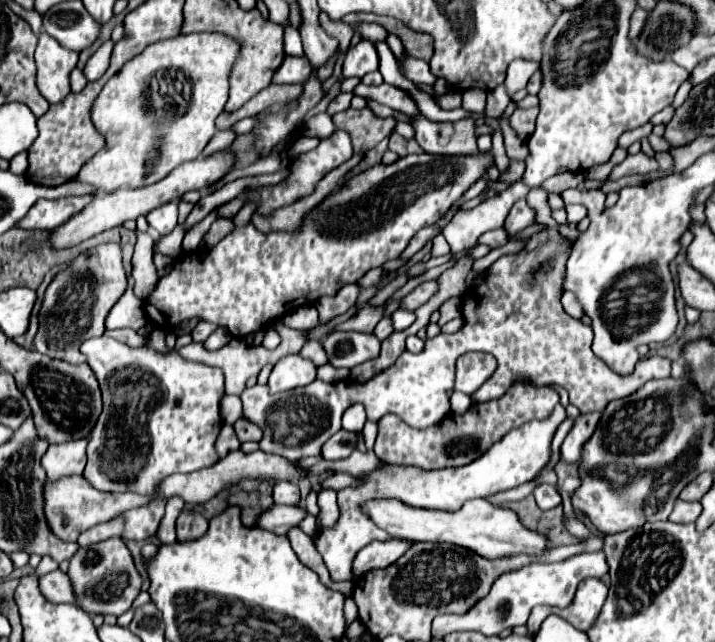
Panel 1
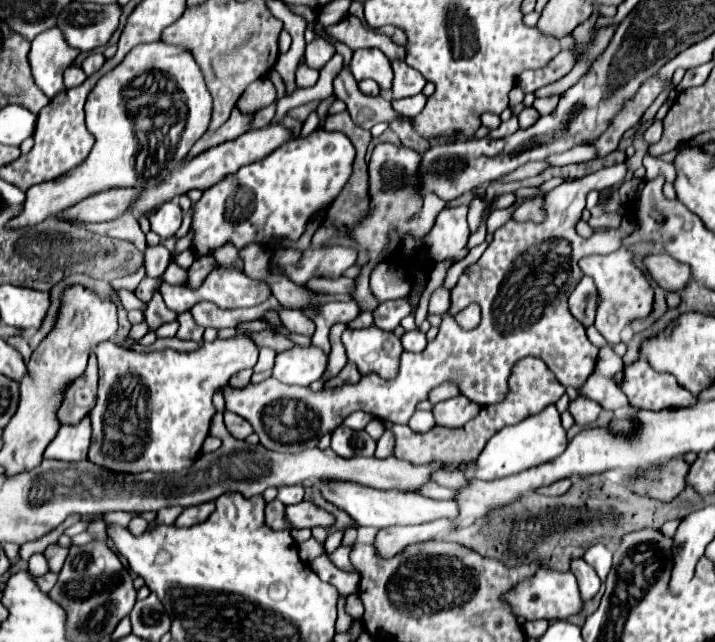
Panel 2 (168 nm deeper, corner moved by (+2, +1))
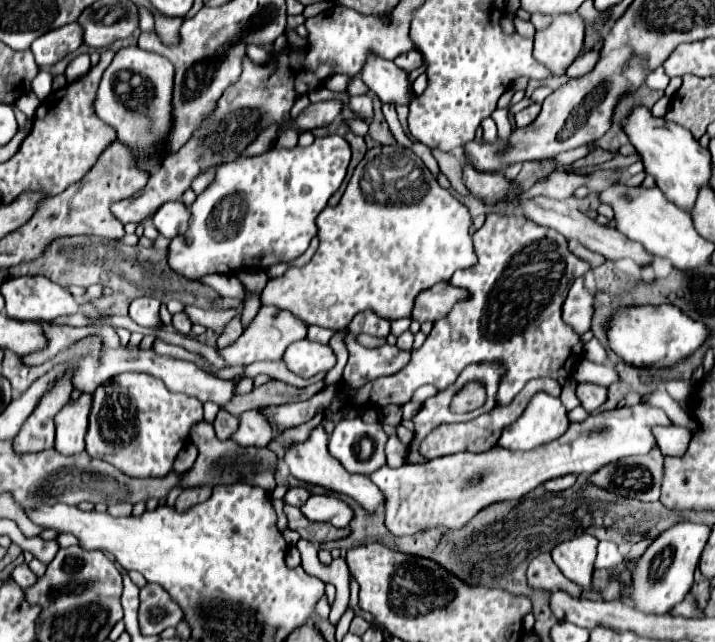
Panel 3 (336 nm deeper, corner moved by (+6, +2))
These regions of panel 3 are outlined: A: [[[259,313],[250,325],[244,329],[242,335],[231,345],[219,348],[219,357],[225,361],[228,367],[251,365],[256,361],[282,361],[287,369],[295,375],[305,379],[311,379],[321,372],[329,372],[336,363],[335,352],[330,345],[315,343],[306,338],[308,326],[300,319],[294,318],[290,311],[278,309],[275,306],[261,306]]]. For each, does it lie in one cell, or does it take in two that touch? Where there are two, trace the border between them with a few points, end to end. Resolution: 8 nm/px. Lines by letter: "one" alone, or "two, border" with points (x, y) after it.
A: two, border (305, 338), (295, 340), (284, 351), (282, 358)

